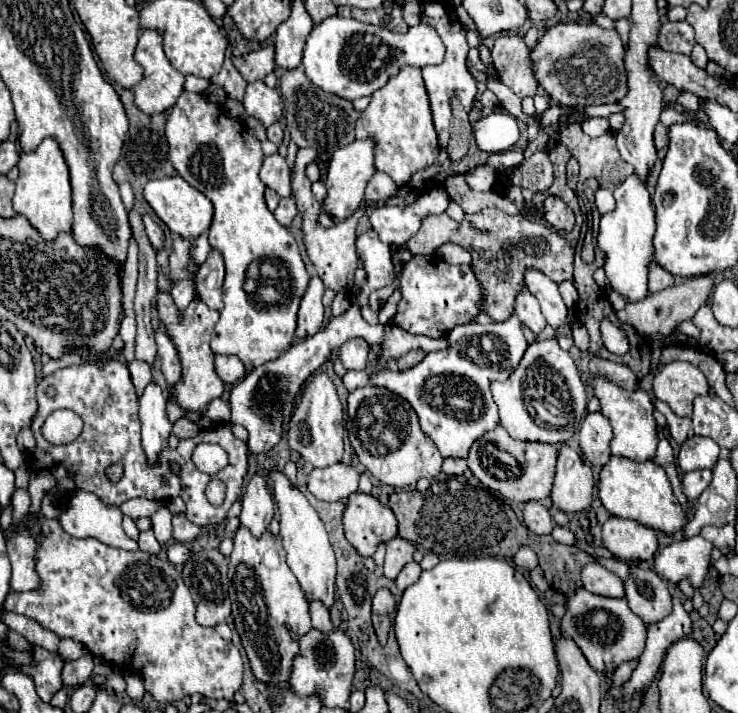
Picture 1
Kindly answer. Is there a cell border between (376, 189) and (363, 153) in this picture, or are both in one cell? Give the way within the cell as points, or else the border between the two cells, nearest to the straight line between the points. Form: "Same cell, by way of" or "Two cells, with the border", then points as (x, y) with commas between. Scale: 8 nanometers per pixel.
Two cells, with the border (365, 204), (364, 191), (366, 190), (369, 180), (371, 180), (373, 174), (376, 171)

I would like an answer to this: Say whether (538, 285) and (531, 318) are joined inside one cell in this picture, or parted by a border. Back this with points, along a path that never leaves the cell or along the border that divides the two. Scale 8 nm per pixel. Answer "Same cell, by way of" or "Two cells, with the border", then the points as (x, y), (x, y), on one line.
Two cells, with the border (526, 289), (529, 289), (529, 292), (539, 301), (541, 312), (548, 325)

